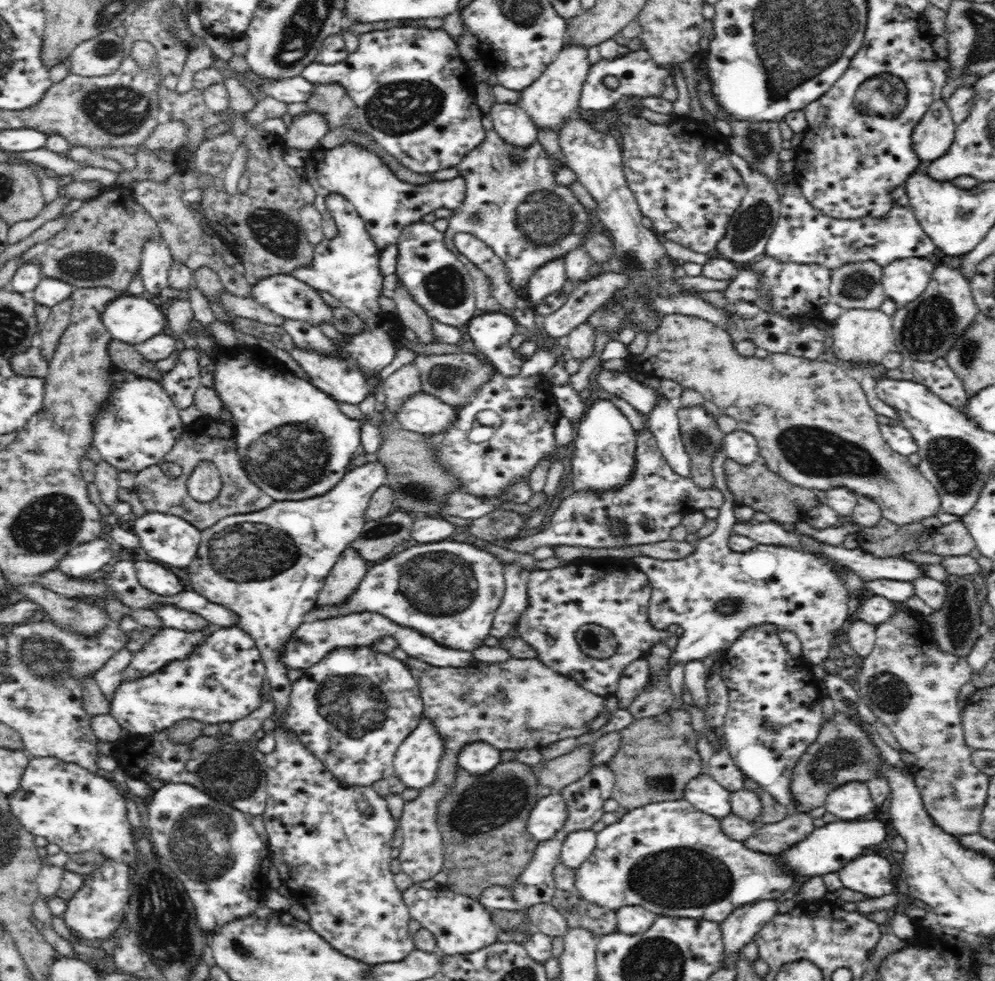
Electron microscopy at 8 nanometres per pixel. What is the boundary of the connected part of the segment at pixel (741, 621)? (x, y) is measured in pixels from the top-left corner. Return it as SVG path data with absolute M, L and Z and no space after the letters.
M718 449L714 452L714 460L712 460L712 475L714 475L714 487L718 489L723 497L724 502L718 508L719 515L717 519L717 526L709 536L704 538L699 538L696 540L696 547L694 552L691 552L688 556L681 558L680 560L656 560L655 558L648 558L647 556L638 556L633 558L631 561L646 575L649 584L652 584L652 598L649 604L649 622L656 629L666 629L671 626L680 627L684 631L680 637L675 637L678 640L678 645L674 648L674 652L672 652L670 656L670 668L682 663L686 665L691 661L703 661L708 656L716 655L716 660L722 660L722 655L719 654L721 651L728 651L730 646L742 636L742 634L749 629L752 629L754 626L761 625L773 625L778 627L778 631L788 631L793 632L802 643L802 655L801 657L808 663L812 665L820 665L824 662L824 660L829 658L829 650L831 645L834 644L836 635L838 632L841 632L842 626L844 626L844 622L848 620L850 616L850 612L848 612L848 602L854 596L850 592L848 592L848 588L846 588L845 576L842 575L842 571L838 571L834 569L835 562L828 559L828 557L824 555L820 555L820 553L810 553L806 549L802 548L794 548L790 546L782 546L782 545L756 545L752 550L747 550L743 553L736 553L734 550L729 548L729 536L731 535L732 526L737 521L737 518L734 516L734 506L735 499L733 498L733 494L730 492L726 479L725 472L723 468L723 464L727 458L726 452L724 449Z

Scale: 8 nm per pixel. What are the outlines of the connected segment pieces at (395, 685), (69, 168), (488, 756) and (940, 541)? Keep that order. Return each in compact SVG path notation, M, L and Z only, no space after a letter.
M354 646L348 648L336 648L332 650L326 658L322 658L318 664L310 666L304 671L304 674L292 683L292 692L290 693L288 706L282 714L281 724L285 731L296 734L296 737L304 743L308 750L314 753L318 760L321 760L332 774L335 775L346 786L371 786L373 782L380 779L387 779L389 774L393 773L392 760L395 752L398 750L402 741L420 725L423 718L423 700L420 696L418 681L412 676L411 670L400 660L390 658L386 654L380 654L370 646Z
M38 148L38 150L30 150L30 152L4 152L21 162L28 161L40 165L44 169L53 170L60 176L73 176L83 168L78 162L70 159L70 157L64 157L56 152L51 152L47 148Z
M470 742L460 748L457 761L466 772L482 776L501 763L500 751L485 742Z
M961 519L934 529L930 538L933 553L944 557L970 555L975 548L975 540Z

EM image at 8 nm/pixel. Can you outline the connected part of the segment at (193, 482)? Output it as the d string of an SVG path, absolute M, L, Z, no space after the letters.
M213 465L203 466L186 480L189 495L198 502L210 502L221 491L222 477Z

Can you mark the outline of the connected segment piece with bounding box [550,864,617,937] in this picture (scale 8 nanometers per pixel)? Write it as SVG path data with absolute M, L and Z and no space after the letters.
M560 864L554 868L556 890L550 904L566 919L568 928L585 928L600 937L617 931L614 910L584 900L575 887L575 870Z

